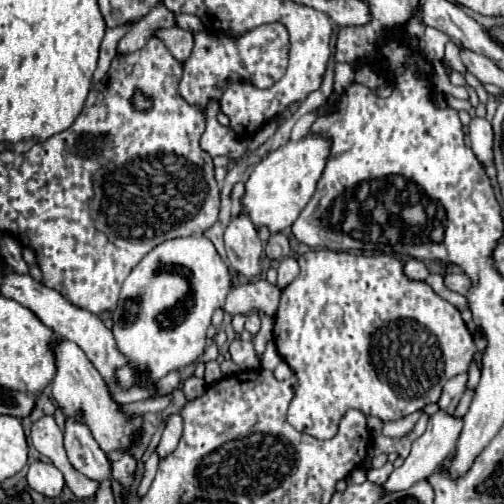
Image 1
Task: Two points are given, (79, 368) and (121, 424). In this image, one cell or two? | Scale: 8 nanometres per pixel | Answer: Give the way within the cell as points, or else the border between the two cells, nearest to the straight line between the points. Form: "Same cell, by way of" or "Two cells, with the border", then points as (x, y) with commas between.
Same cell, by way of (103, 395)

